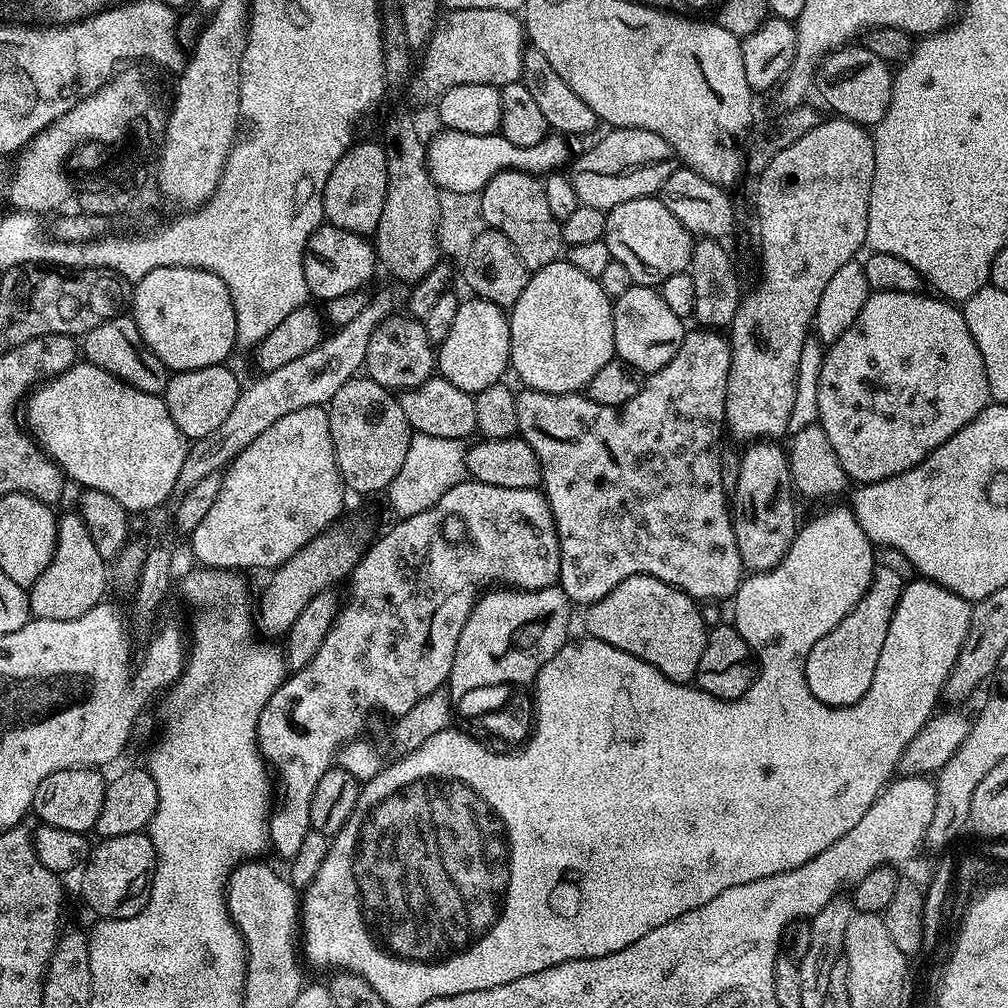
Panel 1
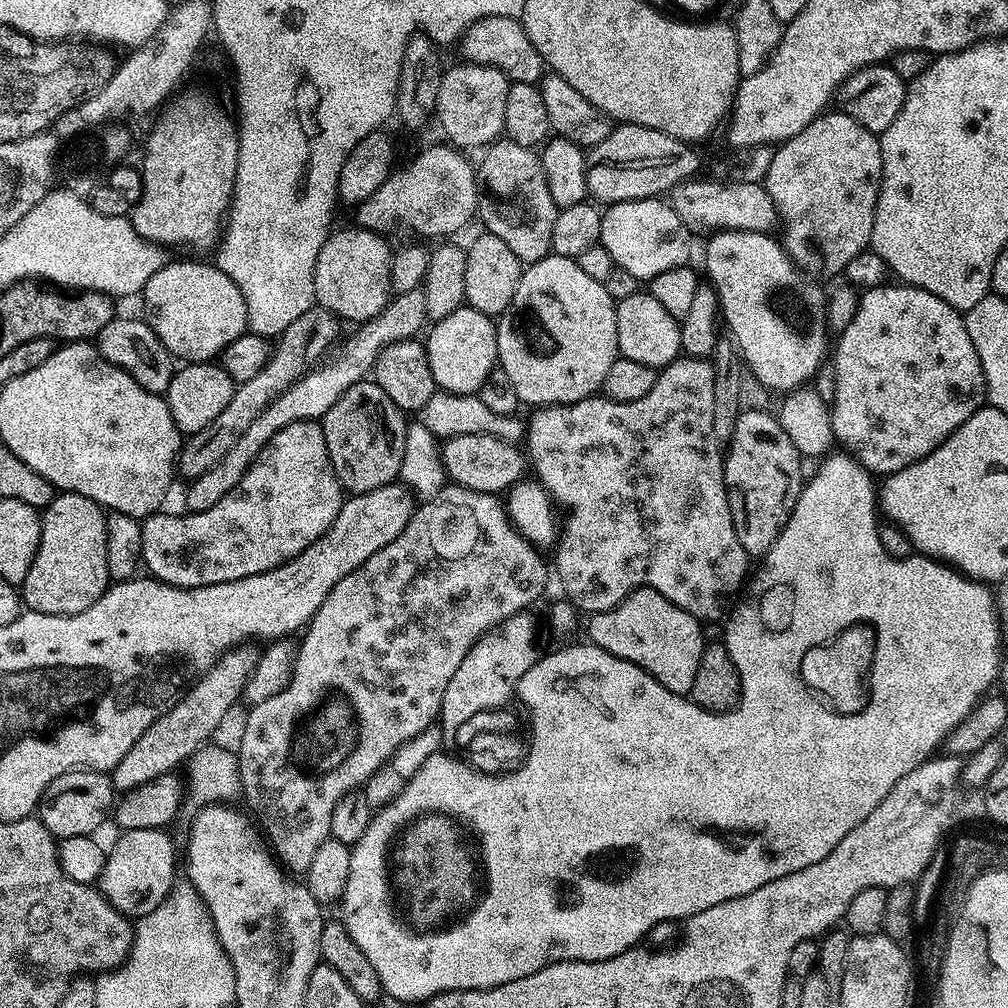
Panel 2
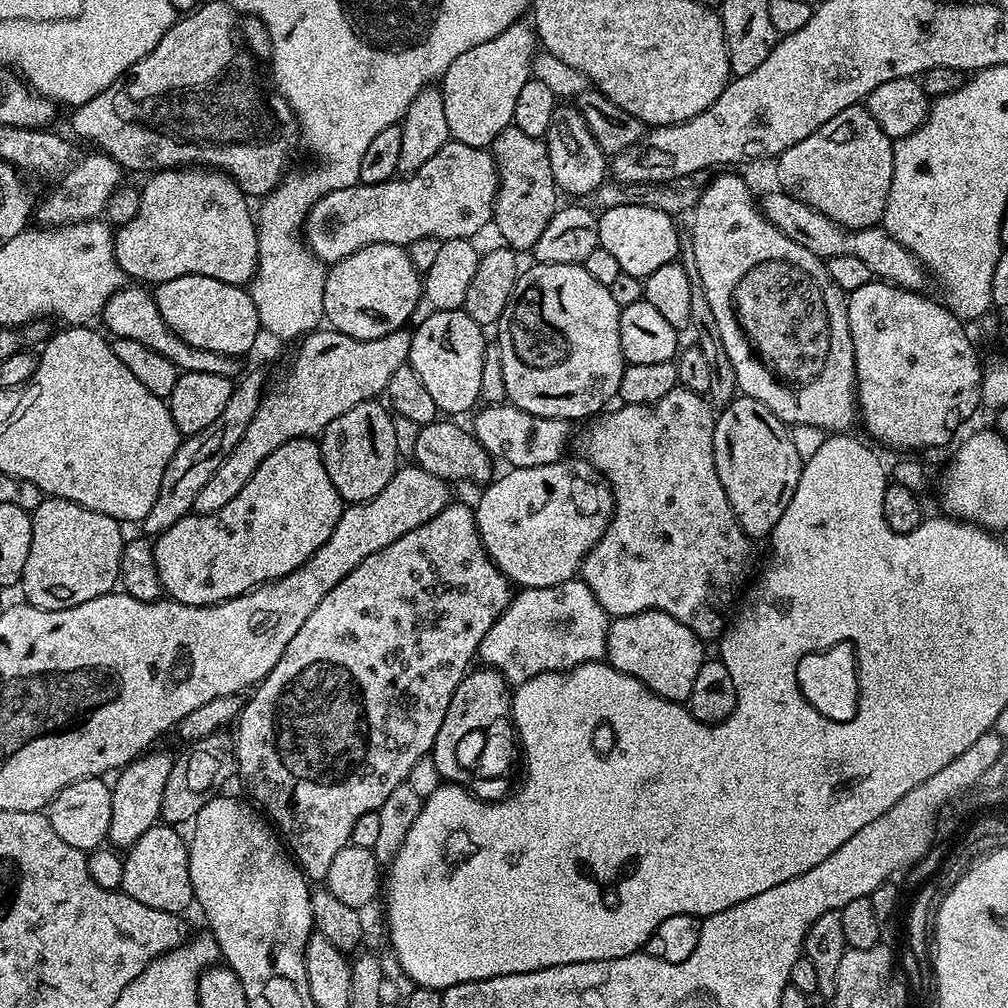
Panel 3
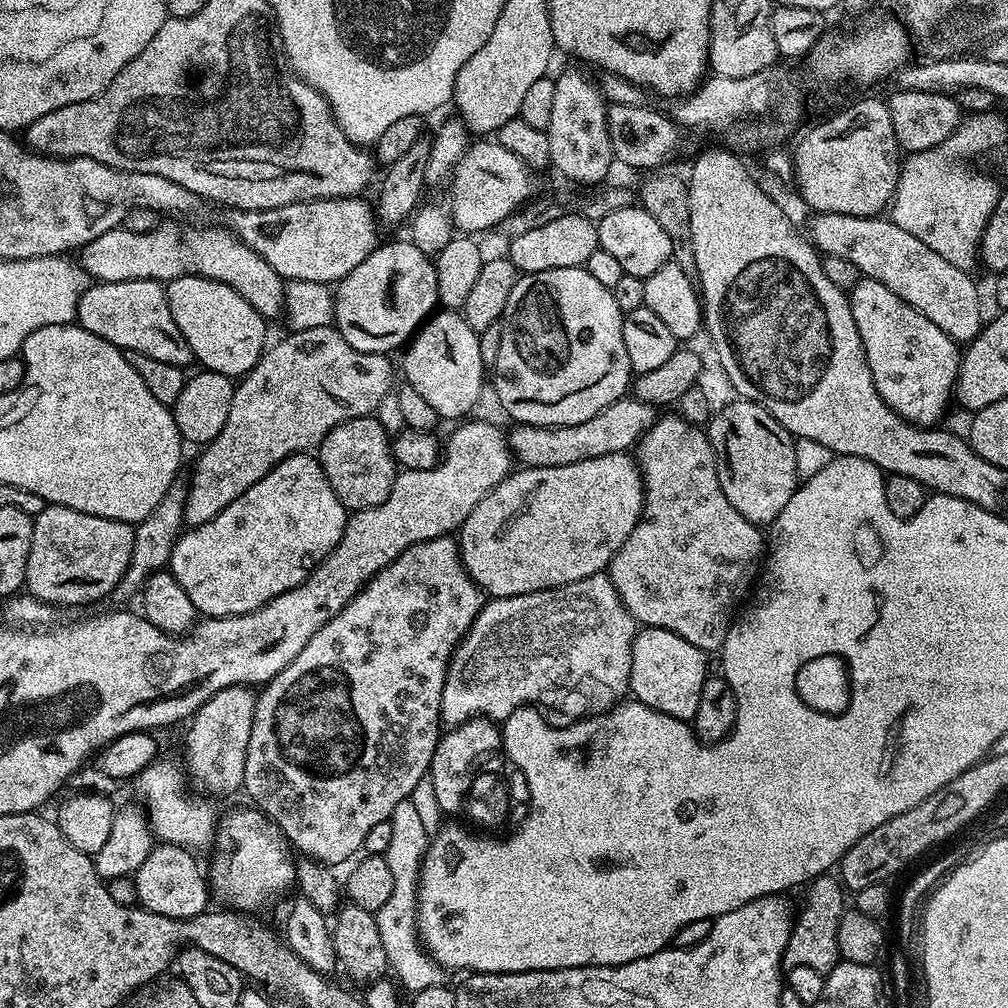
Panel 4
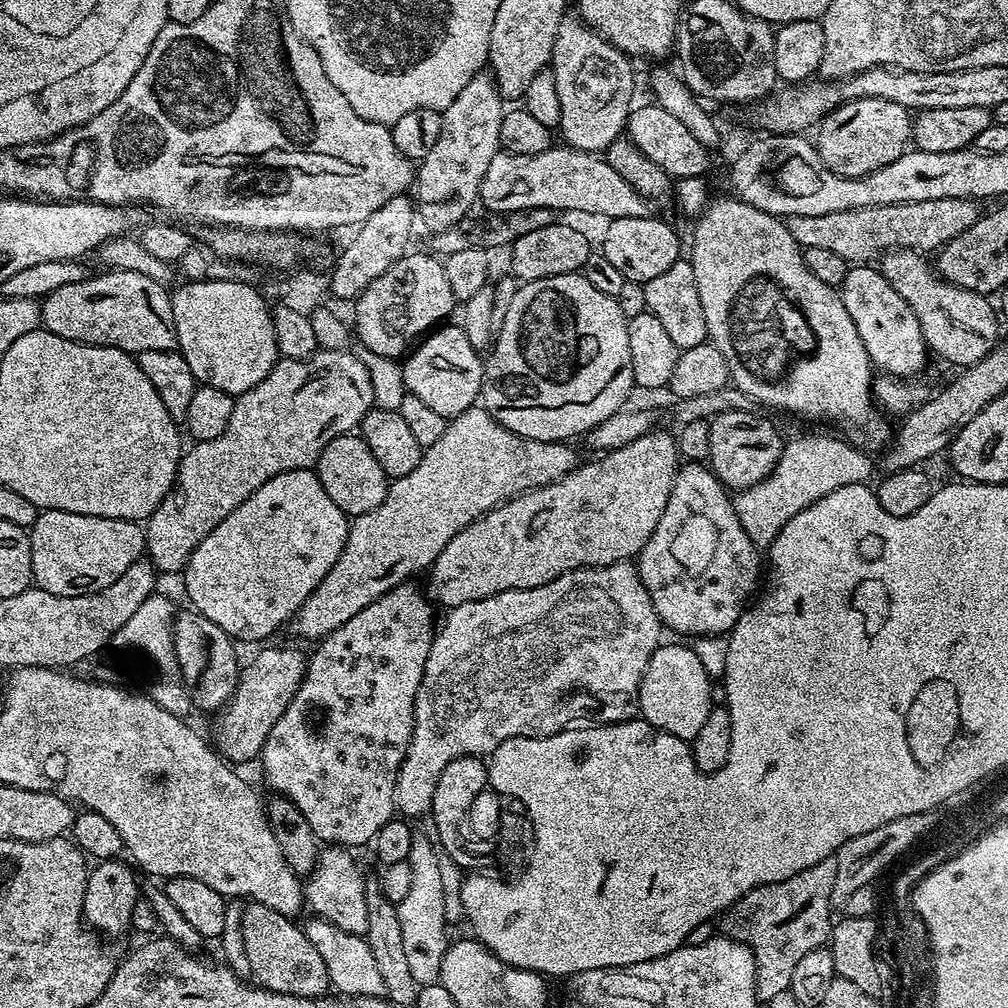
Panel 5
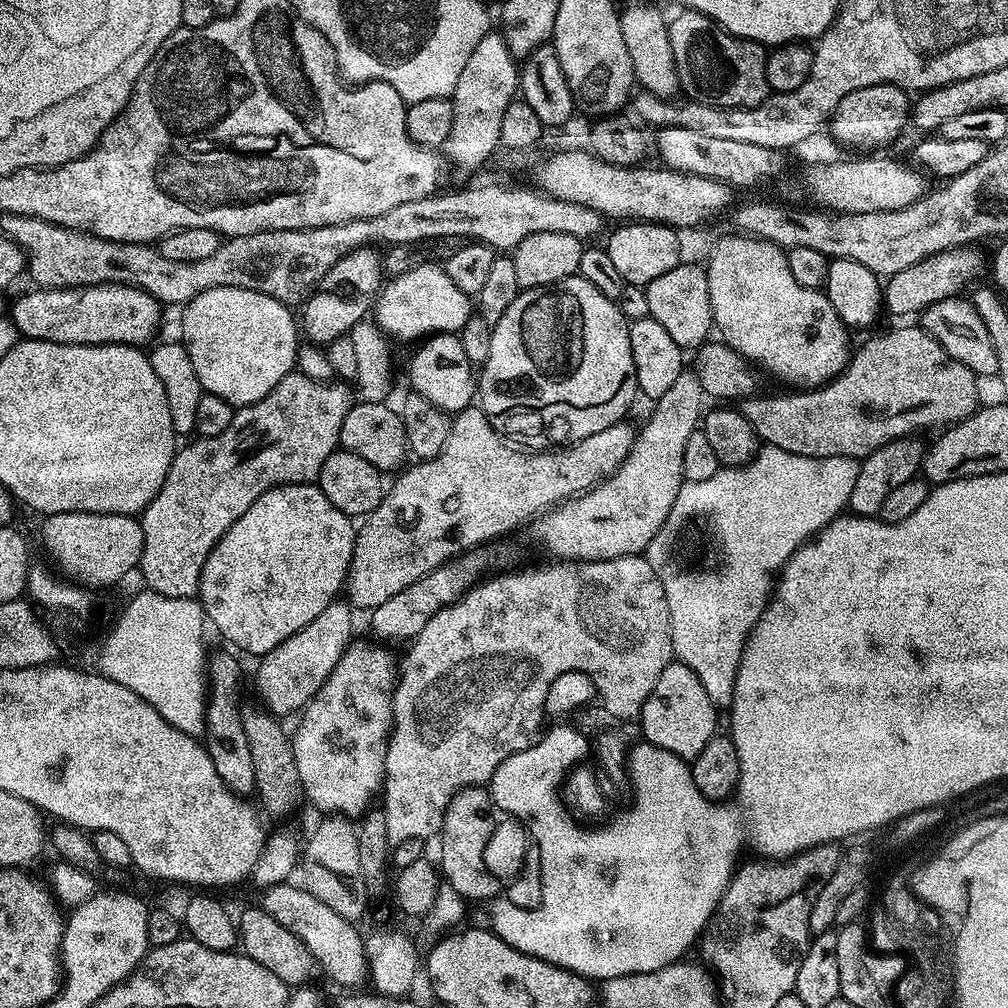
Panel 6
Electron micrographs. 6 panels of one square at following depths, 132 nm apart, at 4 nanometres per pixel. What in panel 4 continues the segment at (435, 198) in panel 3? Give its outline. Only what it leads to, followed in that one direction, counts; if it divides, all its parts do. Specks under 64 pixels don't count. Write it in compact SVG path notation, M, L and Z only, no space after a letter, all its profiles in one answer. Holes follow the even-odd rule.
M495 142L473 143L450 177L453 225L464 234L484 232L487 228L495 229L531 197L528 196L532 192L531 175L533 173L528 165L522 163L510 150L506 150L506 146ZM342 196L339 200L305 200L265 212L228 210L223 213L227 231L261 256L285 281L305 280L335 285L358 262L378 247L378 216L364 198Z

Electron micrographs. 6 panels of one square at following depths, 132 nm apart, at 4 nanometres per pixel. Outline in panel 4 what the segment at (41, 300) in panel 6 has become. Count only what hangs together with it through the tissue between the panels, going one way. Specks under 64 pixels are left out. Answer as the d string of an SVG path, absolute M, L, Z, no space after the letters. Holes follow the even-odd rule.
M127 280L126 282L93 283L85 287L80 296L80 305L76 308L76 320L81 328L90 334L110 342L125 353L137 352L146 354L146 358L158 358L158 362L170 362L170 366L187 369L194 357L182 330L178 330L178 322L174 322L174 314L168 309L168 294L165 285L158 280Z

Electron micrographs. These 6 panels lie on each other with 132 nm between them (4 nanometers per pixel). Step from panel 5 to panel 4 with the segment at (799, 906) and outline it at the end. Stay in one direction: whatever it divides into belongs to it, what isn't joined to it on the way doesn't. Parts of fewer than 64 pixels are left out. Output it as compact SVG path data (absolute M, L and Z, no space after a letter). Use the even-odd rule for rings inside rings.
M832 874L817 876L807 885L806 891L808 897L804 900L804 909L801 910L800 917L795 917L792 931L788 933L782 964L785 969L811 966L814 970L827 974L834 965L841 963L838 950L838 922L846 911L846 892L841 881Z

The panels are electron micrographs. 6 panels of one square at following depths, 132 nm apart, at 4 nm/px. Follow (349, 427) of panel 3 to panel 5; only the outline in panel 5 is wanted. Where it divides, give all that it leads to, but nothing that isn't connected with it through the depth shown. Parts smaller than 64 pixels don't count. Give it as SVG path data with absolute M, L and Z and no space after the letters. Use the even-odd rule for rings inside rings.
M359 434L334 438L326 446L326 450L322 450L314 471L326 494L330 494L334 506L338 506L338 510L342 510L349 518L361 516L382 506L388 493L390 477L384 473L382 466L378 466L378 458L370 454L370 446L366 446L363 436Z

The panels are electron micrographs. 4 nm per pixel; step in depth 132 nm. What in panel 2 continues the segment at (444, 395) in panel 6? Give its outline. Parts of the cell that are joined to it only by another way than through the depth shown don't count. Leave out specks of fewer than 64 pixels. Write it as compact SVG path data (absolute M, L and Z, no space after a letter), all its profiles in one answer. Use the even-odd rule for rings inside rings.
M465 306L454 310L454 314L435 321L431 327L427 329L426 347L437 389L463 396L479 393L482 382L486 382L498 364L493 317Z

